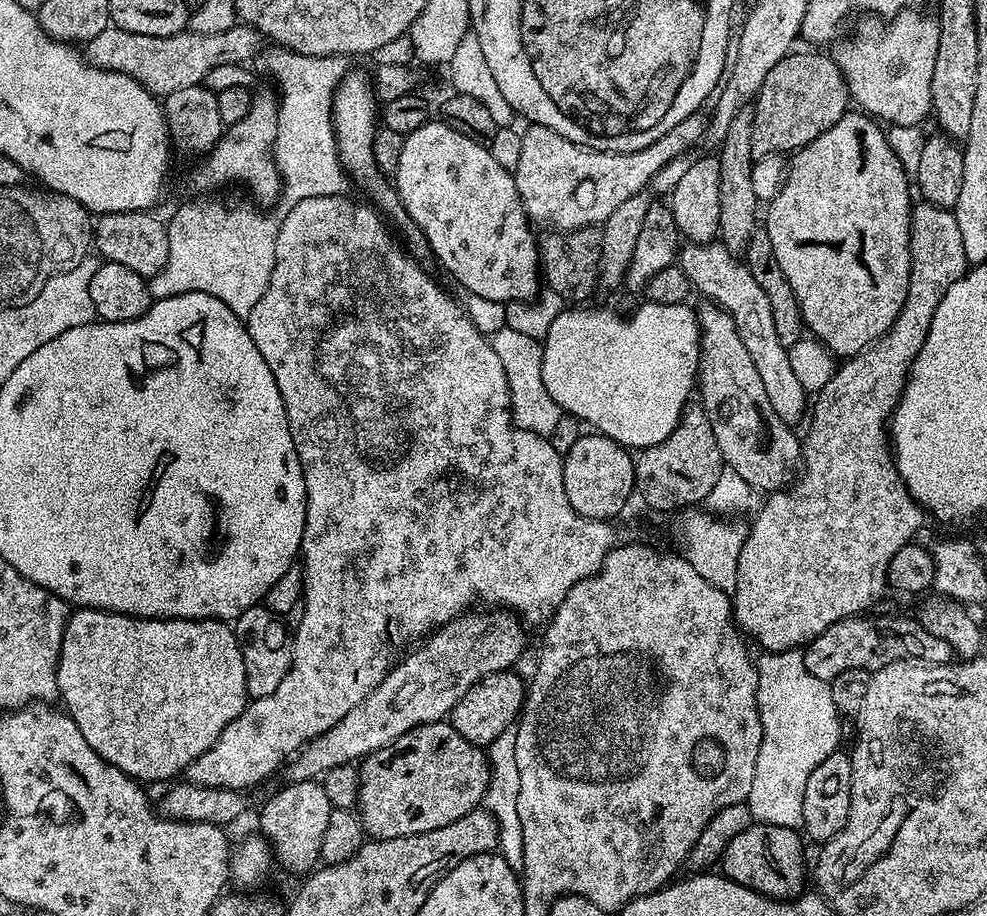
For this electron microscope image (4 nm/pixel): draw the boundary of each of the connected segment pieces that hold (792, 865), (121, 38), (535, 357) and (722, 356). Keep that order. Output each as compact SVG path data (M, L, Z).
M753 822L726 846L718 864L728 879L746 886L772 900L791 900L805 891L804 844L801 833L795 828Z
M236 23L222 34L198 34L185 30L173 36L134 34L115 26L109 26L98 38L87 41L86 59L93 68L105 68L111 72L124 72L133 76L139 84L157 98L174 94L186 86L203 84L216 66L226 63L247 65L251 56L260 48L262 37L257 29Z
M500 326L500 329L490 332L488 341L506 370L507 385L510 386L511 394L512 420L520 429L550 438L562 413L557 403L546 392L545 383L542 381L543 345L537 337L510 330L506 326Z
M711 302L698 308L700 321L700 361L696 371L699 403L708 415L718 442L720 459L730 470L757 493L781 491L795 481L802 467L802 440L795 436L793 425L786 424L774 414L770 397L758 375L758 366L746 354L734 320L723 308Z

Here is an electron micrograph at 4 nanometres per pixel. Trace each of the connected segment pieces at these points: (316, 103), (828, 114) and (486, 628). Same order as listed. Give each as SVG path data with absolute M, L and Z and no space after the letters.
M279 46L271 50L268 68L280 83L278 134L272 147L272 158L282 181L279 207L284 210L293 208L302 198L345 195L349 191L350 177L336 148L332 103L341 78L350 71L349 57L303 56Z
M793 50L766 74L766 82L762 82L760 92L754 97L754 122L752 123L752 155L759 158L772 153L792 154L798 148L805 148L818 134L830 130L838 118L842 118L850 108L848 87L842 78L842 70L838 70L835 59L831 55L823 56L823 51Z
M504 614L501 620L483 620L480 616L472 615L457 616L449 624L435 629L423 643L416 646L421 648L414 649L400 665L397 663L389 667L384 681L366 698L362 698L362 702L358 702L358 706L354 706L354 710L350 710L350 714L346 714L342 722L330 726L330 730L324 731L318 739L305 744L300 752L283 767L282 773L284 772L285 776L283 779L287 783L297 784L300 781L317 779L340 765L358 762L369 753L392 745L402 734L418 726L433 724L435 720L444 720L462 698L462 694L470 690L470 686L474 686L482 678L495 672L509 671L519 656L526 651L524 632L520 629L521 621L512 614Z

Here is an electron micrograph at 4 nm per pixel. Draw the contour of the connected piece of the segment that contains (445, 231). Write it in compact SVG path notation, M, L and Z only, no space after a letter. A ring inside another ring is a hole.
M429 119L427 124L418 126L418 130L414 130L411 134L405 136L402 154L398 157L398 170L394 177L394 187L396 193L400 196L400 201L406 210L406 214L410 214L410 218L418 226L418 230L422 230L422 234L428 243L429 253L431 253L433 257L436 255L437 262L440 263L466 291L473 292L474 295L481 296L484 300L497 300L500 306L507 305L509 302L535 301L532 299L535 298L536 291L542 288L542 269L540 267L538 236L532 233L534 228L520 201L520 195L516 189L515 175L507 172L502 166L498 166L491 147L474 142L474 138L466 138L466 134L458 134L458 130L454 130L450 125L445 124L443 119Z

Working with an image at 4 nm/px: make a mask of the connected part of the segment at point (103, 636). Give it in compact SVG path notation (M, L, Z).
M81 608L69 615L56 667L56 681L60 691L59 699L64 700L63 707L78 726L78 730L82 730L82 738L86 738L90 747L107 764L113 764L137 782L168 779L171 781L176 778L171 776L176 776L179 772L181 775L203 752L214 746L218 734L222 734L222 730L230 726L230 722L234 722L238 714L242 714L250 699L246 686L246 666L231 623L223 620L166 620L123 616L120 612L101 612L99 608Z

